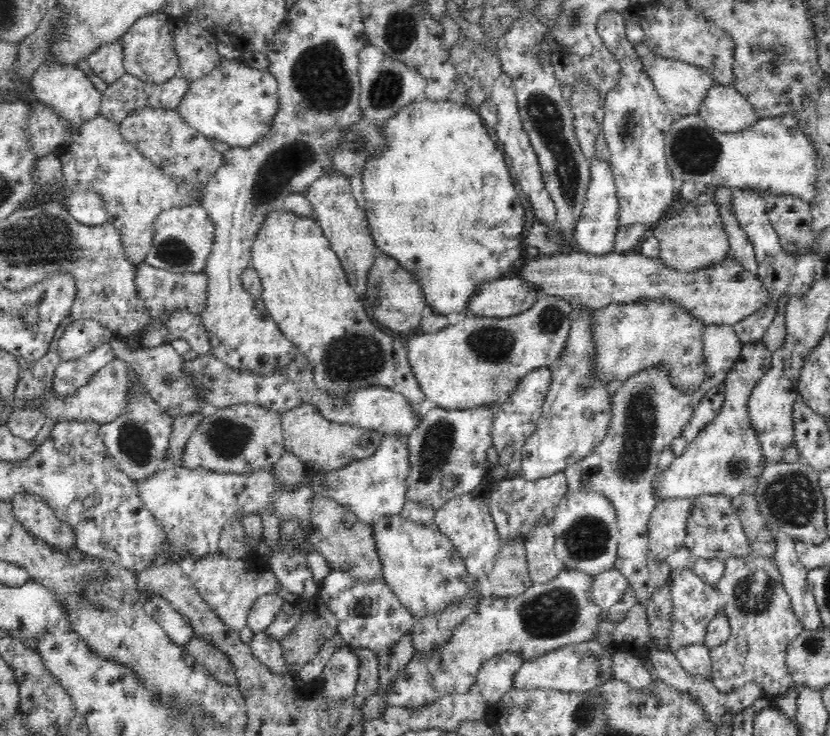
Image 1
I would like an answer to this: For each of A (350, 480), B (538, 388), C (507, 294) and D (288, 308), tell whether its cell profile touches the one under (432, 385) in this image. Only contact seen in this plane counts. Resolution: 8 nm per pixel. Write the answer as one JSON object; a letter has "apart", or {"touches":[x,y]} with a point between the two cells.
{"A":"apart","B":{"touches":[521,377]},"C":{"touches":[520,312]},"D":{"touches":[413,372]}}

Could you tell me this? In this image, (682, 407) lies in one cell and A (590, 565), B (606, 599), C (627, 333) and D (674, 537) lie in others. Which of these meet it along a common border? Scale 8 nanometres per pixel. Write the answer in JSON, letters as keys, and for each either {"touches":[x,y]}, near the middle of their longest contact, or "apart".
{"A":{"touches":[615,515]},"B":{"touches":[625,575]},"C":{"touches":[669,369]},"D":{"touches":[649,534]}}

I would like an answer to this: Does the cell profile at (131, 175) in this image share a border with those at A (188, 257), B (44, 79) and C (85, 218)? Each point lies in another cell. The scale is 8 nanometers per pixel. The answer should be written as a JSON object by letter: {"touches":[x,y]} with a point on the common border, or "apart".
{"A":{"touches":[153,226]},"B":{"touches":[85,121]},"C":{"touches":[98,195]}}

